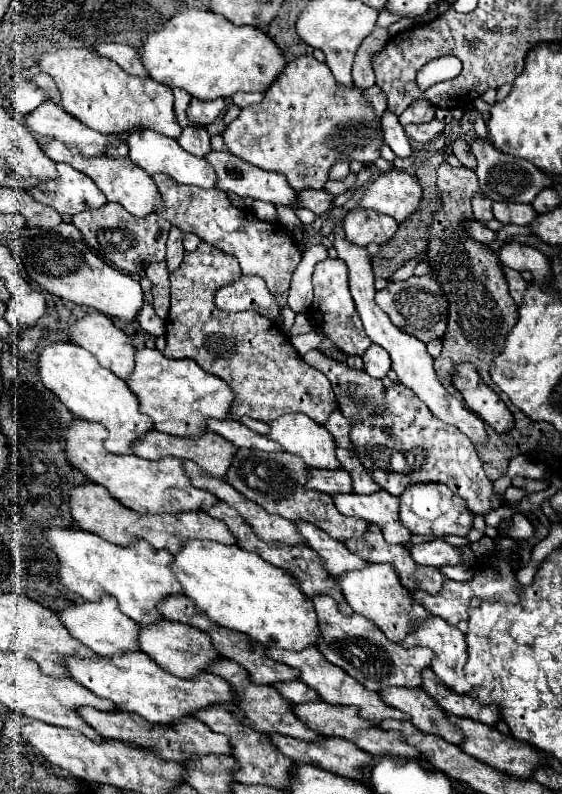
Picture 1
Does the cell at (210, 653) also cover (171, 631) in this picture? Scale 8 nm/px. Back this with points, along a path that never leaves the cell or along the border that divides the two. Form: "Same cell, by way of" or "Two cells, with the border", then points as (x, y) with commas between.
Same cell, by way of (206, 649)

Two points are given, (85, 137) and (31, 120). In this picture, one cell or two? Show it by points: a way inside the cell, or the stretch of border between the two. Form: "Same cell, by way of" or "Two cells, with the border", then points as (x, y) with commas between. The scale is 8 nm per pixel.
Same cell, by way of (58, 125)

